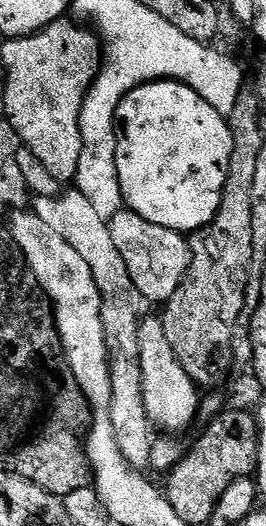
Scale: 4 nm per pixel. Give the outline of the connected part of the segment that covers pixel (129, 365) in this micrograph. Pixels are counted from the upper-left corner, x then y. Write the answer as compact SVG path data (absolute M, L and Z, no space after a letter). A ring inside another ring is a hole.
M74 187L67 191L61 192L54 197L36 197L34 201L34 211L38 219L44 220L86 263L90 263L90 269L94 271L96 286L100 288L100 297L104 301L104 329L108 332L109 344L112 348L112 357L115 362L111 364L111 421L114 423L114 431L118 439L119 447L130 464L136 468L144 469L151 464L152 447L154 436L152 437L152 424L148 418L148 412L145 411L144 392L142 391L142 371L137 367L140 361L140 323L142 312L142 298L138 287L134 285L134 279L130 277L130 271L126 265L126 259L122 257L118 247L115 246L112 238L112 230L109 222L102 219L102 215L94 212L94 206L86 200L86 195L82 195Z

